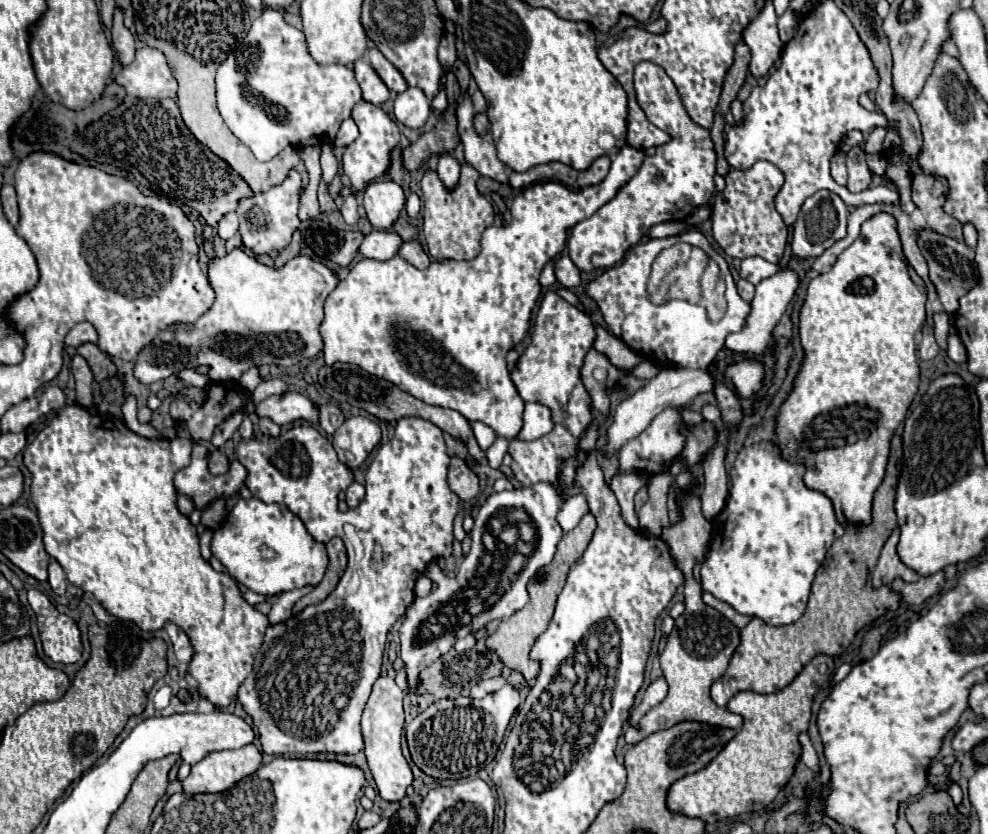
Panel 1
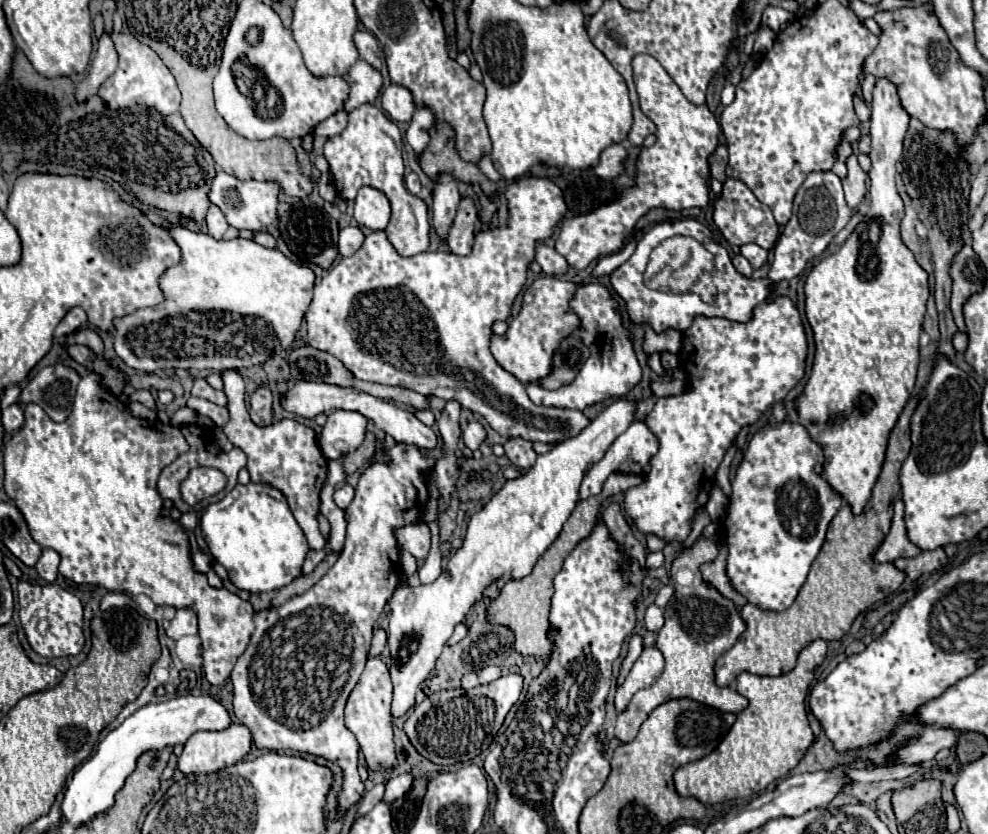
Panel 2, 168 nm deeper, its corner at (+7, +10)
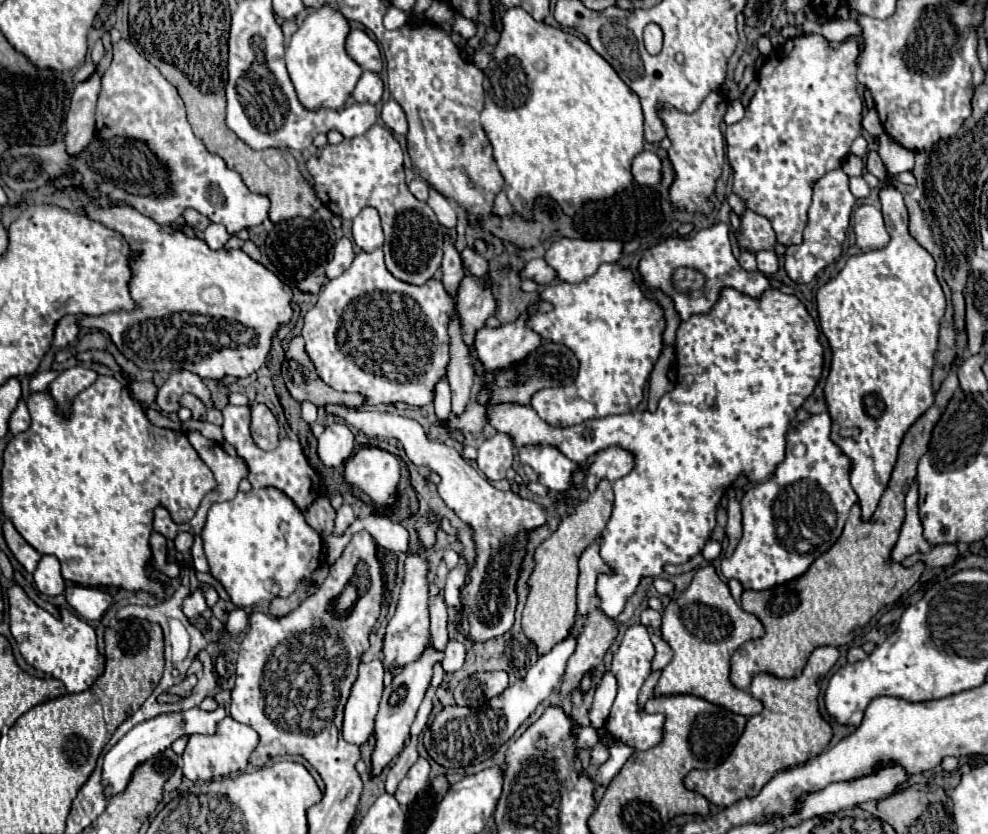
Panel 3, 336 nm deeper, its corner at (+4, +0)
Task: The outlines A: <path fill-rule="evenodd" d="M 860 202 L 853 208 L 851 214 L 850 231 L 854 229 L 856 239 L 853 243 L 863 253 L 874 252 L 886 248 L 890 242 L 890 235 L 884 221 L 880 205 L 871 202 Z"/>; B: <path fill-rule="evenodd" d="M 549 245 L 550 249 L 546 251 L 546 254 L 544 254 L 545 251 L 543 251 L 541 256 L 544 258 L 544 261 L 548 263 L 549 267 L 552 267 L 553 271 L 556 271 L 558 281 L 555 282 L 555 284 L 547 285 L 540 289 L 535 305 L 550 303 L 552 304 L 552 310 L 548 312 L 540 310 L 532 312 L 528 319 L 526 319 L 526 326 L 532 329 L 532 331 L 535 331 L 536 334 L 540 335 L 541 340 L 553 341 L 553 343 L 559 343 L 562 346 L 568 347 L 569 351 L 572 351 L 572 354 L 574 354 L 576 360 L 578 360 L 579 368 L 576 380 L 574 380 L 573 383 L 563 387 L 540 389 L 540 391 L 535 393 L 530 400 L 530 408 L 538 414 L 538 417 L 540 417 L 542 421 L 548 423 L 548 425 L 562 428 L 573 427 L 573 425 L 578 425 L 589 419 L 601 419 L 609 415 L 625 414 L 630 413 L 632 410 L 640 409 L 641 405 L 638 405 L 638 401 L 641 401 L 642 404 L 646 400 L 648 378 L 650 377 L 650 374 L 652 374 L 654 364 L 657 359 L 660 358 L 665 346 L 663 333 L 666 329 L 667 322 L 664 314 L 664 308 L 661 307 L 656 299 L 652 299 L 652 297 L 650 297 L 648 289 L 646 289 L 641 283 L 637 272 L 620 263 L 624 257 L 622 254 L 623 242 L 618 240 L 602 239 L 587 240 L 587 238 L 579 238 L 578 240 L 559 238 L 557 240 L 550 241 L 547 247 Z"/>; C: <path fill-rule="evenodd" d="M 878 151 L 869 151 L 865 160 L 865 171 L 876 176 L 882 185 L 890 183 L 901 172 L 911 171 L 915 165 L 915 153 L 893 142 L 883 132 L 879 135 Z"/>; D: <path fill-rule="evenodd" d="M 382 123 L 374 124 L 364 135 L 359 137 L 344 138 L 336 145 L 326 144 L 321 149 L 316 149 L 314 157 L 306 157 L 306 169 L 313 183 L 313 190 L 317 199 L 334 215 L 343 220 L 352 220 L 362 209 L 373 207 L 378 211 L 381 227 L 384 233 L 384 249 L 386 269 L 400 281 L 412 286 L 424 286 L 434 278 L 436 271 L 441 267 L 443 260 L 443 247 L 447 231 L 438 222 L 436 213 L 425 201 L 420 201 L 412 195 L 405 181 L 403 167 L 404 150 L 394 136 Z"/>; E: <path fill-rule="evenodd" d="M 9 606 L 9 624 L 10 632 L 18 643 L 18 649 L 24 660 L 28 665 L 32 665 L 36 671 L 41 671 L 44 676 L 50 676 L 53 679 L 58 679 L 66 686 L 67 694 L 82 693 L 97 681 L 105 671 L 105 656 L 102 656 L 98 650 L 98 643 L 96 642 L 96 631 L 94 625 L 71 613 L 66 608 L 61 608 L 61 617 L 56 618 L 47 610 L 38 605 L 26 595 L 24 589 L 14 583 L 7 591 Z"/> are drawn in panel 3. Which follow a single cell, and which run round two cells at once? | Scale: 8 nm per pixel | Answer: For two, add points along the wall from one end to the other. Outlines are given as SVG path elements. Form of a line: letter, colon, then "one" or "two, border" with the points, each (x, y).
A: one
B: two, border (619, 262), (604, 262), (592, 274), (579, 282), (558, 281)
C: two, border (877, 151), (884, 165), (890, 179)
D: one
E: one

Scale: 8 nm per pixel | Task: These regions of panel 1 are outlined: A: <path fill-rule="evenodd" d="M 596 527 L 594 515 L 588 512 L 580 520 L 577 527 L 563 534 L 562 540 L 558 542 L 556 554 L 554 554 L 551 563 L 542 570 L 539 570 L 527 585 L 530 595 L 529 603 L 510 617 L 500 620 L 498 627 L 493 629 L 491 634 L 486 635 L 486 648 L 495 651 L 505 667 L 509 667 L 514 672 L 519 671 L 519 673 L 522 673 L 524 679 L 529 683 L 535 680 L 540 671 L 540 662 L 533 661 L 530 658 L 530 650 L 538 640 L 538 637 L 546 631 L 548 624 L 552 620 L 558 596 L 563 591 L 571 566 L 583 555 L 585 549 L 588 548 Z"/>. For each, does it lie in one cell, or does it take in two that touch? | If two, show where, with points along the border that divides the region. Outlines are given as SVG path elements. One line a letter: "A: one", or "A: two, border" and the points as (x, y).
A: one

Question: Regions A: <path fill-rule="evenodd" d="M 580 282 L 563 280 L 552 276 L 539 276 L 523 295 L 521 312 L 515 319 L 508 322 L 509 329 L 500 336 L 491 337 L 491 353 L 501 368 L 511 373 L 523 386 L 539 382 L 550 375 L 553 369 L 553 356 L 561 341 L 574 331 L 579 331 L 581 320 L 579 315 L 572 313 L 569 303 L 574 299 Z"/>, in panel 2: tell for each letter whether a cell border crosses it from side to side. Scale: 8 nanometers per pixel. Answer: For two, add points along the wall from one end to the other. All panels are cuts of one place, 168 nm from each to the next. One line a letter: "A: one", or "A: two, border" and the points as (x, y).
A: one

